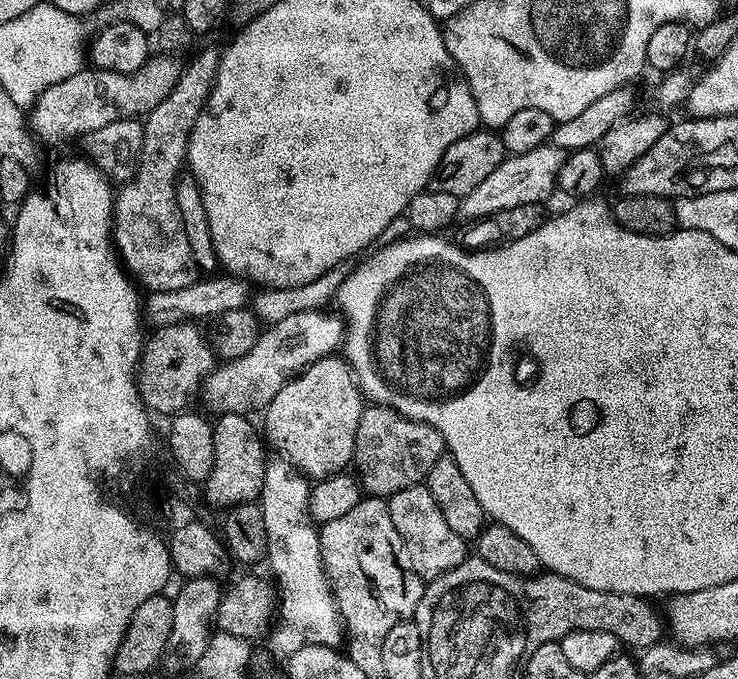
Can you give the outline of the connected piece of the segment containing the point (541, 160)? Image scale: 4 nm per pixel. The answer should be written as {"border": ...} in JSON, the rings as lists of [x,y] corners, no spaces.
{"border":[[[545,146],[530,150],[526,154],[509,155],[470,194],[459,197],[458,217],[464,222],[484,220],[498,214],[498,210],[511,210],[514,206],[544,204],[551,192],[557,191],[556,179],[566,153],[555,146]]]}

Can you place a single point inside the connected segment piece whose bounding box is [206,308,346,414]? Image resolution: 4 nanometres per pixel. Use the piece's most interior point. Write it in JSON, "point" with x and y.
{"point":[284,349]}

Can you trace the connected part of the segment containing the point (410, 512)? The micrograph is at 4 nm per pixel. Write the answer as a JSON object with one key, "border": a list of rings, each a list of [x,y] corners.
{"border":[[[427,483],[406,486],[393,496],[387,497],[387,501],[394,530],[398,530],[402,546],[406,546],[407,567],[411,568],[414,574],[418,574],[421,580],[437,580],[465,560],[466,542],[458,538],[458,534],[450,530],[446,518],[442,518],[442,510],[438,510],[438,502],[434,502],[434,494],[430,494]]]}

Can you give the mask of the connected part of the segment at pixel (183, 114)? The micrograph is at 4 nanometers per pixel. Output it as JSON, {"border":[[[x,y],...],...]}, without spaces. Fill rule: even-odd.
{"border":[[[204,48],[196,57],[193,58],[189,64],[185,63],[183,65],[180,77],[178,82],[174,86],[174,90],[170,90],[170,94],[166,94],[166,98],[162,98],[162,102],[158,102],[158,106],[154,106],[154,110],[148,113],[146,119],[143,121],[144,126],[144,146],[142,148],[142,154],[140,155],[140,166],[136,171],[136,177],[133,180],[127,181],[123,185],[124,188],[115,193],[114,196],[114,243],[117,248],[118,254],[122,259],[124,266],[127,268],[127,271],[131,273],[133,277],[145,289],[149,288],[149,293],[155,294],[158,292],[168,292],[176,291],[183,287],[190,286],[191,283],[194,283],[198,279],[198,269],[196,263],[194,262],[194,254],[190,250],[190,241],[186,239],[186,226],[182,226],[182,214],[178,208],[178,198],[176,197],[176,186],[177,183],[185,171],[186,161],[188,159],[188,143],[192,139],[192,131],[194,130],[198,118],[200,117],[201,112],[205,111],[208,107],[208,95],[212,93],[213,86],[216,85],[216,75],[220,69],[220,57],[222,55],[221,49],[216,48]]]}

